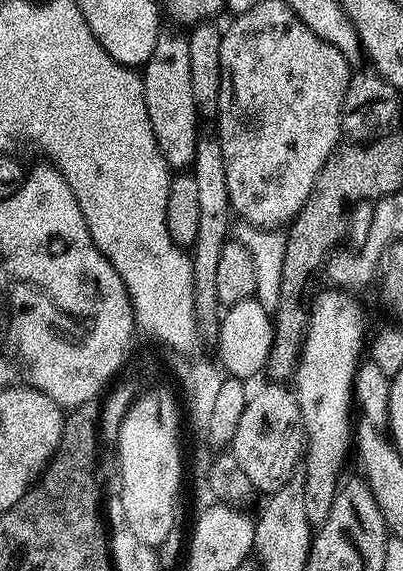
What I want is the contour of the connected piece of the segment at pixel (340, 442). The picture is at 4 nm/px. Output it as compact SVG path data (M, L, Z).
M329 287L326 293L319 294L314 301L312 298L309 325L305 329L305 341L301 344L301 356L295 374L295 382L297 381L295 396L297 406L301 409L301 426L305 429L307 446L303 453L307 515L314 527L323 524L331 511L337 482L343 477L341 468L344 467L345 460L351 457L351 446L355 441L355 421L354 418L349 418L349 412L354 412L355 409L353 380L357 378L357 366L363 361L361 352L364 349L366 352L367 349L367 333L365 337L365 309L352 295L354 296L352 292L344 288Z

